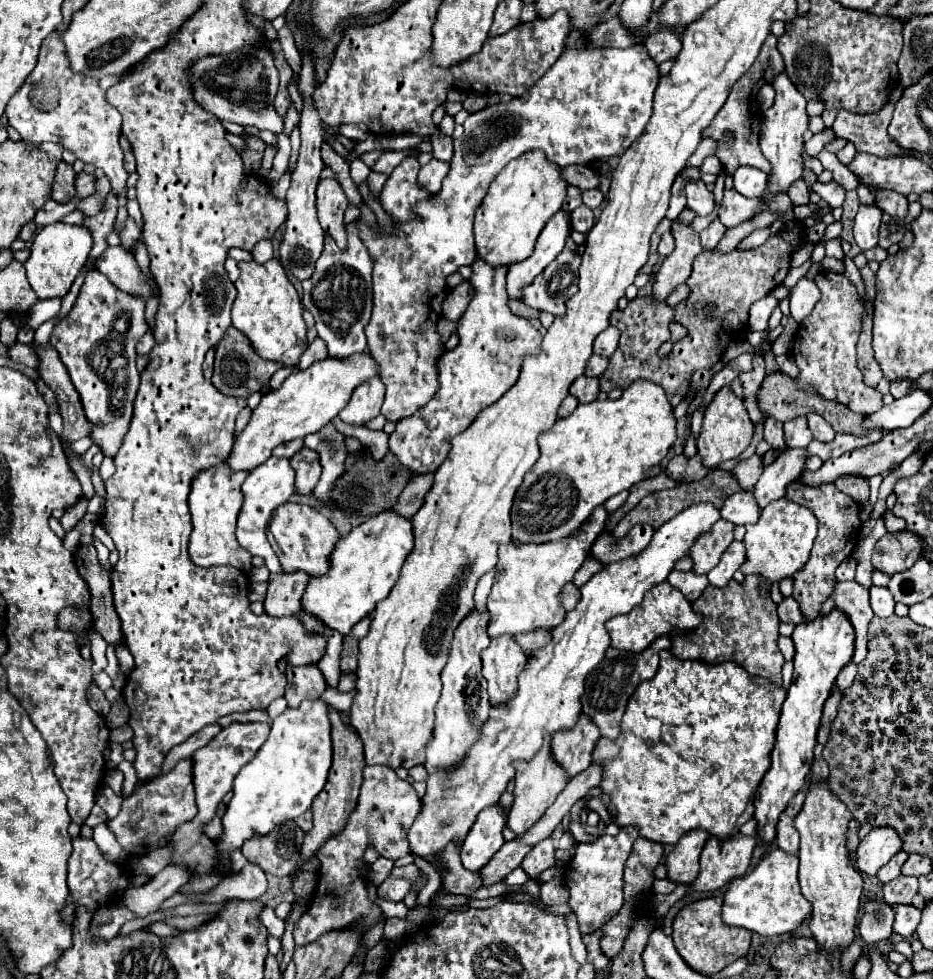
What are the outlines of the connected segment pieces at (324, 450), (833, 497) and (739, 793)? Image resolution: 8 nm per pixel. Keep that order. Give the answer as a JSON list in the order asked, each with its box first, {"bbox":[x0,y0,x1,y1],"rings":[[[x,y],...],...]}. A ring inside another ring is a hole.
[{"bbox":[305,423,347,503],"rings":[[[333,423],[325,425],[325,429],[319,429],[319,433],[305,437],[305,447],[315,449],[321,457],[323,473],[321,473],[317,487],[313,489],[313,495],[321,503],[331,503],[329,489],[333,487],[333,481],[343,473],[343,461],[345,461],[345,453],[347,453],[347,449],[343,447],[343,439],[345,439],[345,435],[341,435],[333,427]]]},{"bbox":[785,481,861,619],"rings":[[[793,481],[787,487],[785,499],[811,509],[819,521],[819,535],[811,549],[811,557],[809,557],[805,569],[801,569],[801,573],[793,575],[793,581],[795,581],[793,597],[797,599],[803,615],[807,619],[815,619],[819,615],[821,603],[831,595],[831,591],[837,583],[837,579],[835,579],[837,565],[841,561],[845,561],[857,545],[857,535],[861,529],[861,517],[859,517],[861,511],[859,511],[859,503],[853,497],[841,493],[833,483],[821,483],[817,487],[811,487],[811,485],[805,485],[803,481]]]},{"bbox":[593,651,785,845],"rings":[[[661,651],[659,653],[661,663],[659,669],[655,673],[653,679],[643,681],[633,697],[629,699],[629,705],[625,709],[623,721],[621,721],[621,735],[617,739],[599,739],[593,751],[593,763],[603,767],[603,781],[601,781],[601,791],[605,791],[613,805],[617,807],[617,825],[619,827],[627,827],[633,825],[639,829],[639,835],[663,845],[675,845],[685,833],[693,831],[693,829],[705,829],[715,837],[733,837],[739,827],[743,823],[747,823],[753,813],[755,813],[755,795],[757,795],[757,787],[763,779],[763,775],[769,771],[771,765],[771,749],[775,745],[775,727],[779,721],[779,713],[781,713],[781,705],[785,701],[785,691],[777,689],[775,685],[767,683],[761,677],[753,677],[739,665],[735,663],[721,663],[721,665],[709,665],[703,661],[681,661],[677,659],[671,651]]]}]

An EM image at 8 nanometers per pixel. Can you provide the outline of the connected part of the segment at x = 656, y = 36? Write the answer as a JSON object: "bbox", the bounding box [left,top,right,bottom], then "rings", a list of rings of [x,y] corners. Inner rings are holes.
{"bbox":[645,29,681,63],"rings":[[[663,29],[661,33],[653,33],[647,37],[645,47],[649,49],[649,55],[657,61],[663,63],[667,59],[675,59],[677,53],[681,51],[681,37],[675,31]]]}

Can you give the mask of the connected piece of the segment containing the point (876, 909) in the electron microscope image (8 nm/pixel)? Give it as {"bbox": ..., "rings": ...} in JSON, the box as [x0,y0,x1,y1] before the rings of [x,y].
{"bbox":[857,877,893,945],"rings":[[[865,877],[865,893],[863,897],[871,897],[865,903],[865,915],[861,917],[857,929],[859,937],[871,945],[877,941],[885,941],[893,935],[893,911],[883,901],[881,885],[875,877]]]}

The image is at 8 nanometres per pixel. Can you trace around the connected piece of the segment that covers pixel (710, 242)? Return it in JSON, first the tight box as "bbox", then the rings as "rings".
{"bbox":[701,219,727,249],"rings":[[[715,219],[705,231],[701,231],[701,245],[705,249],[713,249],[723,239],[725,233],[727,233],[727,227],[719,219]]]}

